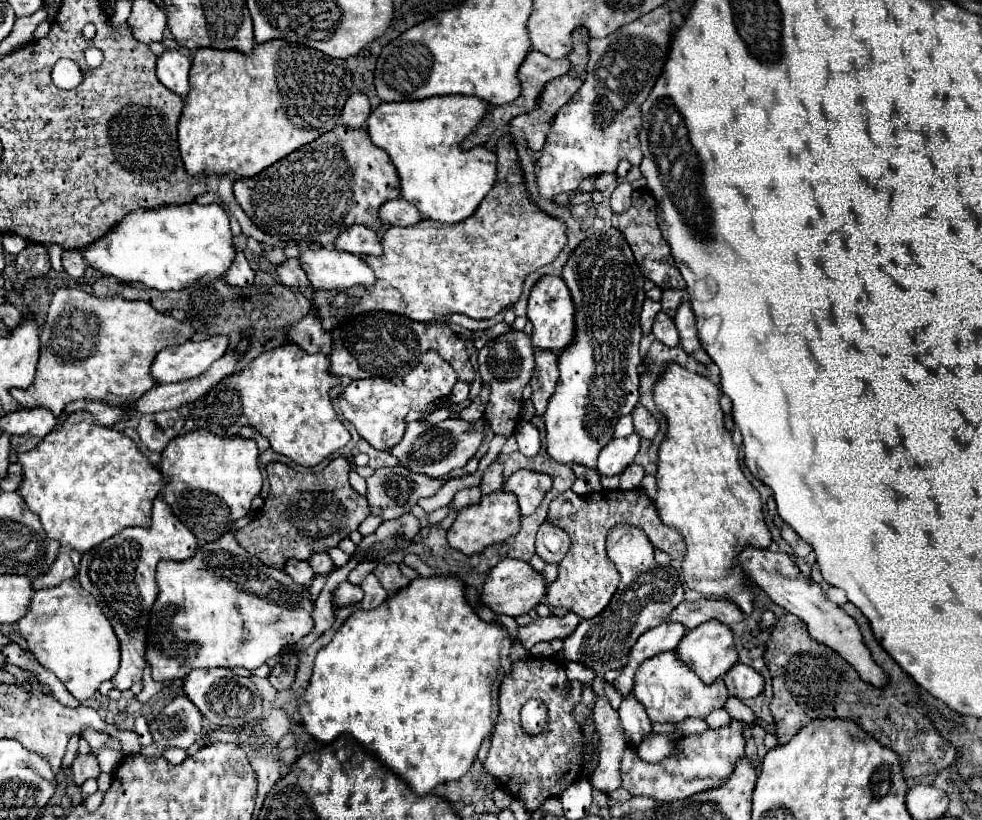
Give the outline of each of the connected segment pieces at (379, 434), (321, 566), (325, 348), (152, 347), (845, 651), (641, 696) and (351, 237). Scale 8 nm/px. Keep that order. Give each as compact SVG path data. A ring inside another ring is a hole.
M427 351L419 357L417 367L405 379L355 379L339 395L343 417L353 423L357 433L375 449L385 451L397 445L407 429L409 411L433 411L437 401L445 401L457 383L457 373L447 365L441 355Z
M315 553L311 559L309 559L311 567L315 569L315 573L327 573L331 567L333 567L333 561L329 557L329 553Z
M313 307L301 321L297 321L297 325L289 325L289 329L285 329L285 337L287 343L299 345L307 353L329 355L333 347L331 335L323 329L321 319L317 317L317 313L313 313Z
M57 289L47 319L41 327L41 361L37 363L35 381L27 389L13 389L11 395L19 401L21 407L45 407L59 417L67 403L77 399L99 399L109 405L131 405L137 397L145 395L155 383L149 375L149 367L155 361L155 355L171 345L181 345L187 341L187 321L177 321L171 315L155 311L145 301L127 301L121 297L97 297L79 289ZM51 345L61 345L61 355Z
M743 549L739 555L739 565L743 567L745 575L755 581L769 597L773 603L777 603L779 607L783 607L787 613L797 615L801 621L805 621L809 635L831 647L833 651L837 651L849 665L853 665L853 669L857 669L859 677L869 681L873 687L881 689L887 685L887 675L885 671L873 661L869 649L863 643L861 631L855 623L853 617L849 617L839 605L835 605L833 601L827 599L825 591L809 577L805 577L799 567L793 563L793 559L787 553L781 551L771 551L771 549Z
M669 651L669 653L657 655L653 659L647 659L635 673L633 695L645 707L649 719L659 721L659 723L663 723L663 721L679 723L687 717L703 719L711 711L721 709L725 699L729 697L725 683L721 679L717 679L715 685L705 685L691 669L681 665L681 661L673 655L675 653Z
M353 225L345 231L341 231L337 241L335 241L335 247L341 251L347 251L347 253L353 253L357 257L383 253L383 247L381 247L377 233L363 227L363 225Z

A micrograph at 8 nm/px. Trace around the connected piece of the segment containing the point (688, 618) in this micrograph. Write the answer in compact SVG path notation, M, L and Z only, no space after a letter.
M701 597L697 601L683 601L673 613L669 615L667 621L671 623L681 623L687 631L699 627L705 621L721 621L725 625L733 625L741 621L745 615L739 611L739 607L731 601L725 599L707 599Z

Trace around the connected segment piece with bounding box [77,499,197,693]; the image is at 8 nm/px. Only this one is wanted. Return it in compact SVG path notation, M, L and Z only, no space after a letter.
M161 499L153 503L153 523L151 531L143 527L127 527L111 539L95 545L87 553L81 555L79 583L97 599L97 605L103 609L105 617L111 621L117 639L121 643L121 667L113 677L113 687L119 691L129 691L135 681L141 681L145 661L145 645L147 645L147 623L149 613L153 609L153 601L157 599L157 581L155 567L163 559L185 561L193 557L197 551L197 539L193 533L177 521L171 513L169 505Z

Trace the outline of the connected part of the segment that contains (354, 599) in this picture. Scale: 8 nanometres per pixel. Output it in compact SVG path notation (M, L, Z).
M347 581L341 583L341 585L335 589L335 593L333 593L333 603L335 603L337 607L357 605L357 603L361 603L361 599L363 599L361 587L351 585L351 583L347 583Z

